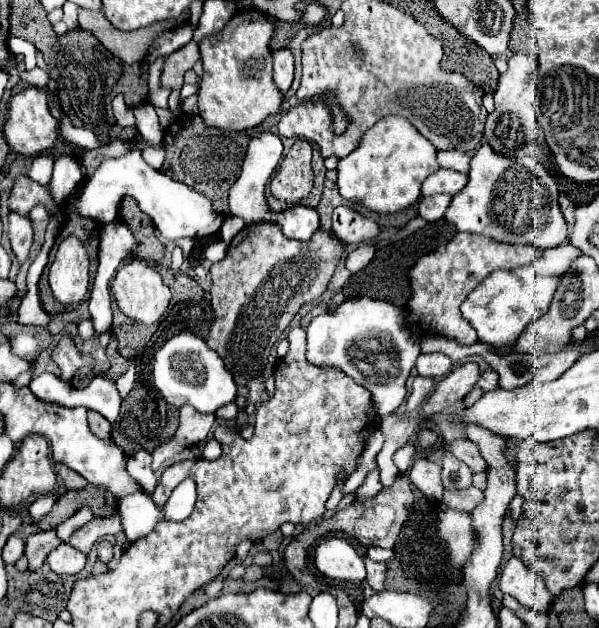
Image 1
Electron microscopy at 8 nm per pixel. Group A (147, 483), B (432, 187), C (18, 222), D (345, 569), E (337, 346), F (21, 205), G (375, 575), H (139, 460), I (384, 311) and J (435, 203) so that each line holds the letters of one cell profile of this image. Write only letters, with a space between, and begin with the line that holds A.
A H
B
C
D
E I
F
G
J

